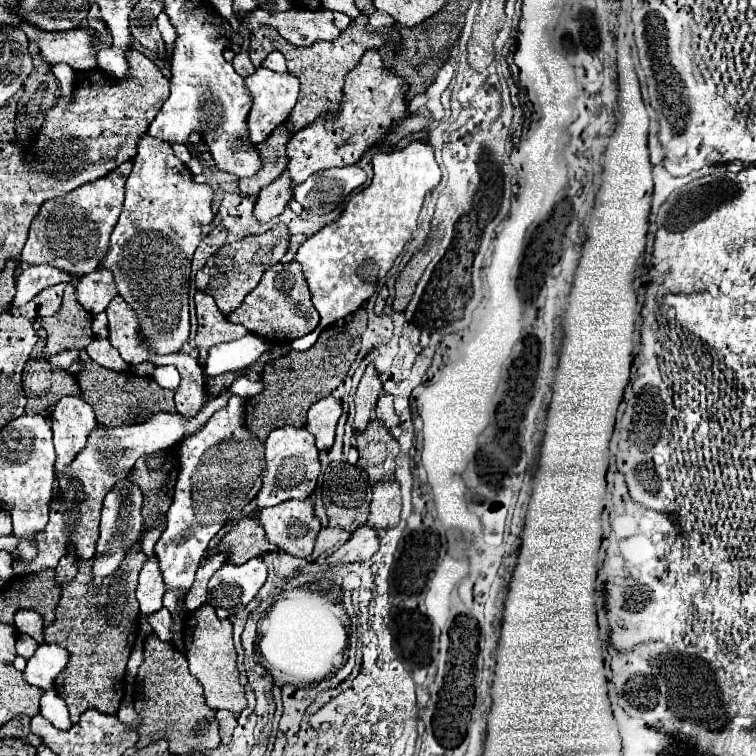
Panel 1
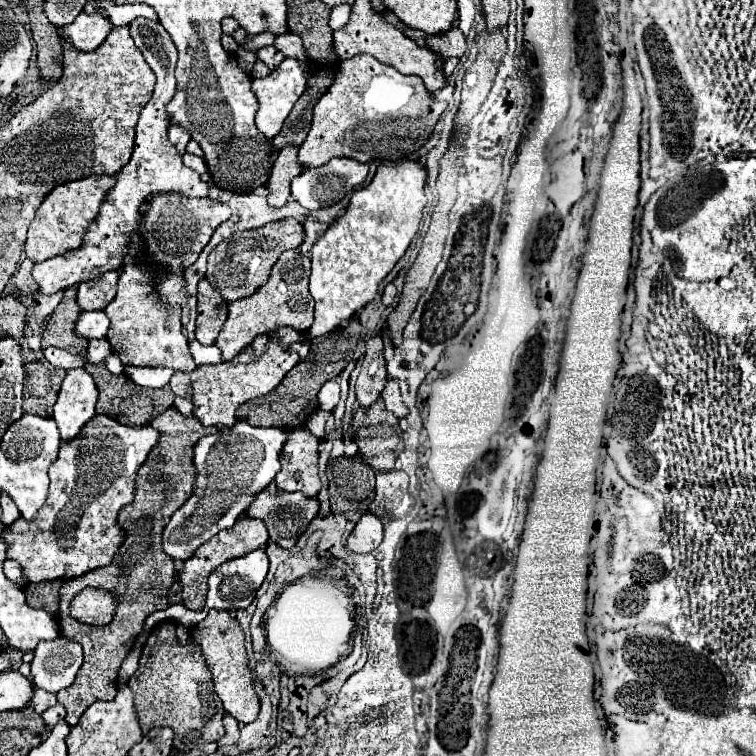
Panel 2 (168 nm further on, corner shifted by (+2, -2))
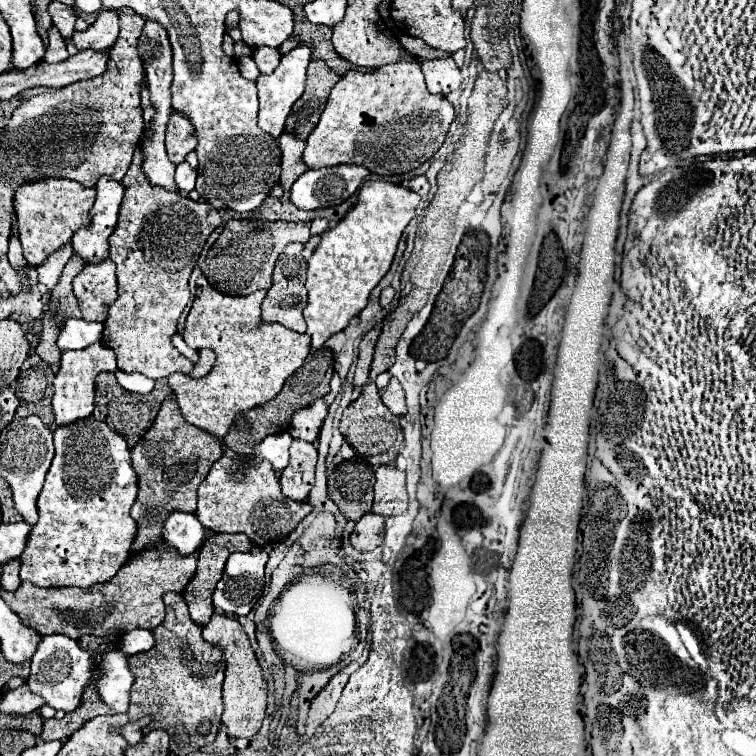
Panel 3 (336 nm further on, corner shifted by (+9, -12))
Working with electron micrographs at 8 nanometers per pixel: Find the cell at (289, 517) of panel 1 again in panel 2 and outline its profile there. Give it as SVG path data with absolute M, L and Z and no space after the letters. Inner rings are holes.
M263 490L247 508L247 516L263 520L271 540L287 550L297 544L299 536L317 514L319 502L303 496L301 492L271 494Z

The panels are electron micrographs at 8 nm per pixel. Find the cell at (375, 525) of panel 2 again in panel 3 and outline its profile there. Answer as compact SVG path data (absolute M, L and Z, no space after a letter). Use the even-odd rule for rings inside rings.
M374 512L364 514L356 522L354 532L350 534L352 546L360 552L374 550L376 546L380 546L382 538L384 538L384 522L386 522L386 518L382 514L374 514Z

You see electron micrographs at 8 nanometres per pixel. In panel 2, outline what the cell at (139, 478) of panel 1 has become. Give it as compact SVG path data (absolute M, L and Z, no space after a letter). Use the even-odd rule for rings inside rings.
M169 408L159 418L155 418L153 428L161 432L161 440L155 444L155 448L149 452L145 464L139 468L137 474L137 490L133 496L133 502L125 506L119 514L119 526L125 534L125 542L113 556L113 562L109 566L103 566L99 570L91 570L89 574L81 578L65 580L61 586L61 606L59 606L59 634L63 638L69 638L73 642L79 642L83 646L83 666L75 678L75 682L69 688L63 688L57 692L57 700L67 710L67 724L75 726L93 702L97 700L113 700L117 694L117 672L121 668L121 662L129 654L129 650L135 644L135 638L143 632L143 622L149 618L149 614L157 610L165 610L169 606L167 602L168 591L175 580L175 562L161 550L161 532L173 512L183 506L183 502L193 492L193 444L207 434L217 432L215 426L203 426L197 418L187 418L175 408ZM83 588L101 588L109 590L117 598L117 610L115 618L107 626L89 626L81 624L69 614L69 606L73 598Z

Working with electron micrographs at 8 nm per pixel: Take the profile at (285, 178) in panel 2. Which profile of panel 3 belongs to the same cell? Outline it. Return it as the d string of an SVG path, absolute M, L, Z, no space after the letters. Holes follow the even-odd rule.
M282 132L278 142L280 142L280 150L282 150L280 186L284 190L290 190L290 186L298 180L298 176L306 172L306 164L302 160L302 152L306 148L306 140L298 140L292 134Z

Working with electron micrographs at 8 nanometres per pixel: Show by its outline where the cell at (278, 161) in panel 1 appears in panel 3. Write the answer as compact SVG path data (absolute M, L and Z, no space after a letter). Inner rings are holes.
M312 60L308 66L308 82L306 90L300 96L300 100L294 104L288 120L286 120L286 132L308 138L308 134L316 128L320 114L326 106L326 100L330 96L330 90L340 80L340 76L330 70L330 66L322 60Z

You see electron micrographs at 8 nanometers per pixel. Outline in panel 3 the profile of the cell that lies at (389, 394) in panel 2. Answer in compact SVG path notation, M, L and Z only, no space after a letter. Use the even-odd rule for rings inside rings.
M390 380L388 386L384 386L380 390L380 396L382 396L382 402L390 408L392 414L396 416L402 416L406 414L406 402L404 402L404 388L400 386L398 380Z

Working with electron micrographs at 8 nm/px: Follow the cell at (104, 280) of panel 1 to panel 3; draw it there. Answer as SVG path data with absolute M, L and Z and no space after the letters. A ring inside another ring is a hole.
M108 258L104 264L86 264L76 280L72 280L72 288L78 298L82 318L88 322L106 322L108 308L118 298L114 262Z

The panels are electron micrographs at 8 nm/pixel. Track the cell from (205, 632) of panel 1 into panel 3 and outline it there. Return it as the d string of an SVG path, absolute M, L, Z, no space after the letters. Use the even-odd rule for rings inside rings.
M214 614L210 624L202 630L204 640L210 644L218 644L224 650L226 658L226 678L224 678L224 714L222 724L228 728L230 738L250 738L254 736L262 720L266 716L266 702L268 702L268 684L262 674L262 666L250 646L250 640L242 628L242 624L226 614Z

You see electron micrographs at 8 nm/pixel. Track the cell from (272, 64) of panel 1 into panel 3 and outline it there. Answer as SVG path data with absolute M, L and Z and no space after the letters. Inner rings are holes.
M262 46L262 48L256 48L256 50L254 50L252 58L254 58L254 62L258 64L258 68L260 68L262 74L270 74L270 70L280 64L282 54L280 54L276 48Z

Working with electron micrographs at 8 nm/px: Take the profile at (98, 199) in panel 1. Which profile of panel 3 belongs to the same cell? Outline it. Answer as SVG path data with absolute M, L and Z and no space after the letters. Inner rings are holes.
M66 178L34 180L18 188L14 196L14 210L18 220L20 242L24 248L24 258L30 266L40 266L42 262L46 262L50 252L70 242L72 234L80 226L86 226L90 222L90 208L94 204L94 196L94 188L86 188Z

